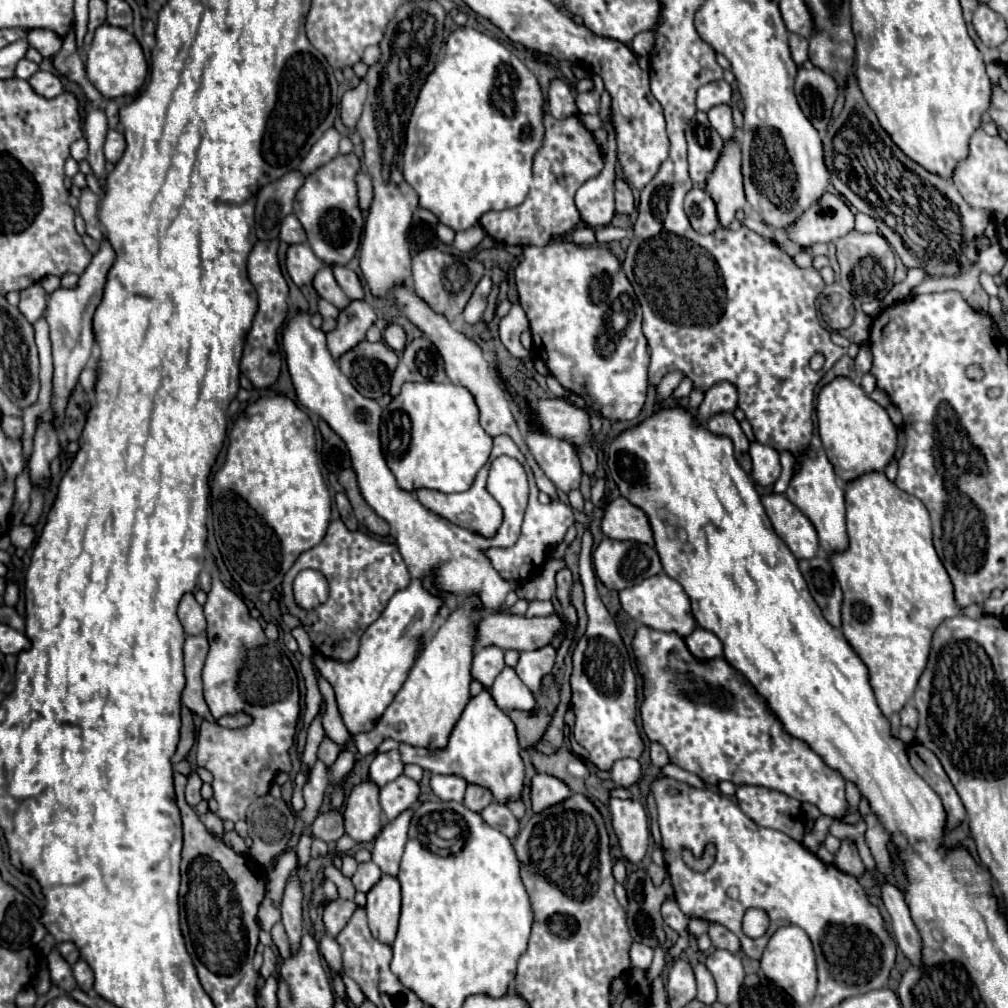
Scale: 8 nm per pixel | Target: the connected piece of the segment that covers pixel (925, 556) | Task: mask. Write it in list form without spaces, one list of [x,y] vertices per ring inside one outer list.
[[[867,472],[847,482],[845,506],[849,546],[829,556],[843,590],[841,632],[867,666],[877,704],[889,718],[913,698],[937,624],[957,614],[981,618],[985,612],[977,604],[957,608],[953,584],[933,548],[925,504],[899,490],[885,472]]]

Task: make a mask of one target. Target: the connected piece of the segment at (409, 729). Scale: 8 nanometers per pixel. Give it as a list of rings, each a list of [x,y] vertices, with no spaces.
[[[467,598],[437,630],[433,640],[425,644],[425,650],[417,656],[403,688],[397,692],[395,700],[389,704],[377,726],[355,736],[359,752],[365,752],[365,756],[375,752],[375,748],[387,738],[429,750],[443,750],[447,746],[451,730],[469,702],[471,660],[475,650],[473,632],[469,632],[469,620],[475,616],[475,606],[479,606],[479,600]]]

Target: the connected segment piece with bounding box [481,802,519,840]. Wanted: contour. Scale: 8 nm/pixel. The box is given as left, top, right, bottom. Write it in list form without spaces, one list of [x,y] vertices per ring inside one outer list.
[[[491,802],[489,808],[485,808],[485,812],[481,812],[481,818],[495,830],[503,832],[509,840],[513,840],[519,832],[519,824],[517,824],[517,818],[511,814],[511,810],[503,804],[497,804],[497,802]]]

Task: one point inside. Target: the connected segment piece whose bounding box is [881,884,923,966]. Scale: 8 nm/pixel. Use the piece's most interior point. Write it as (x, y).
(907, 936)

